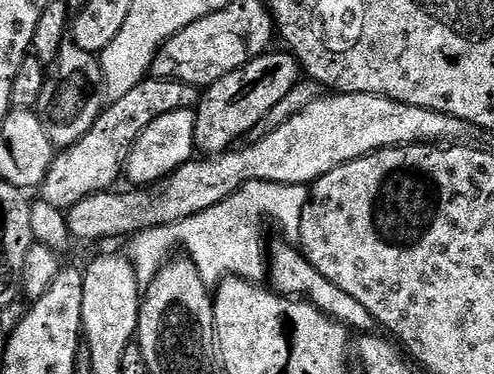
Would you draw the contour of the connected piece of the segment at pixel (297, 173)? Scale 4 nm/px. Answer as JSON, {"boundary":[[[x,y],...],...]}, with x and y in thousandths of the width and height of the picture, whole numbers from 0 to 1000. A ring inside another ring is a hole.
{"boundary":[[[662,246],[532,374],[494,388],[494,401],[470,396],[453,412],[397,417],[304,503],[257,503],[251,519],[211,513],[172,524],[172,535],[134,564],[140,620],[154,650],[200,647],[206,636],[255,639],[287,615],[399,578],[399,567],[447,545],[447,535],[472,524],[506,487],[621,497],[658,471],[658,460],[674,460],[674,449],[690,449],[690,439],[765,401],[842,385],[937,385],[960,358],[966,342],[957,332],[901,299],[812,278],[765,251]]]}

